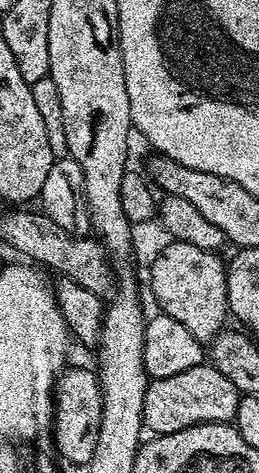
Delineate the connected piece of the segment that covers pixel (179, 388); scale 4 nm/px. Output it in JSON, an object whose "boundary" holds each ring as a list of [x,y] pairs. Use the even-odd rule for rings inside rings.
{"boundary":[[[201,364],[186,372],[178,372],[178,376],[153,378],[149,381],[144,397],[144,426],[152,429],[153,435],[182,432],[182,428],[190,428],[207,422],[231,423],[238,412],[238,404],[242,395],[218,368],[211,364]]]}

